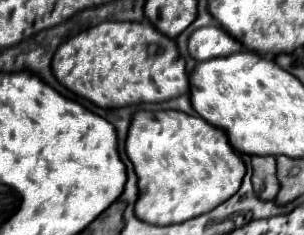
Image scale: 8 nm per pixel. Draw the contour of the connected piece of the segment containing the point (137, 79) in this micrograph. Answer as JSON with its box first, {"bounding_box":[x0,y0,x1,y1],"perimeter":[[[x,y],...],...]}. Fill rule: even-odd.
{"bounding_box":[51,22,189,108],"perimeter":[[[101,22],[89,30],[83,30],[57,48],[51,70],[61,86],[99,108],[123,108],[143,102],[157,104],[189,92],[185,60],[179,56],[175,42],[155,30],[149,22]]]}

